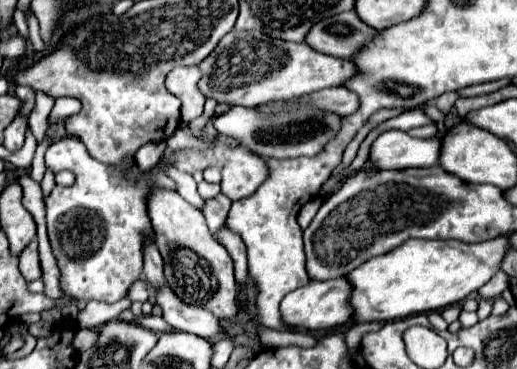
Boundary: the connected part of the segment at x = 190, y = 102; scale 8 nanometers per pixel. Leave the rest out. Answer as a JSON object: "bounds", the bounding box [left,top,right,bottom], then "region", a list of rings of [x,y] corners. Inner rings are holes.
{"bounds":[165,66,205,122],"region":[[[177,66],[165,78],[167,90],[181,100],[183,122],[191,122],[203,114],[205,96],[197,86],[199,80],[201,80],[199,66]]]}

